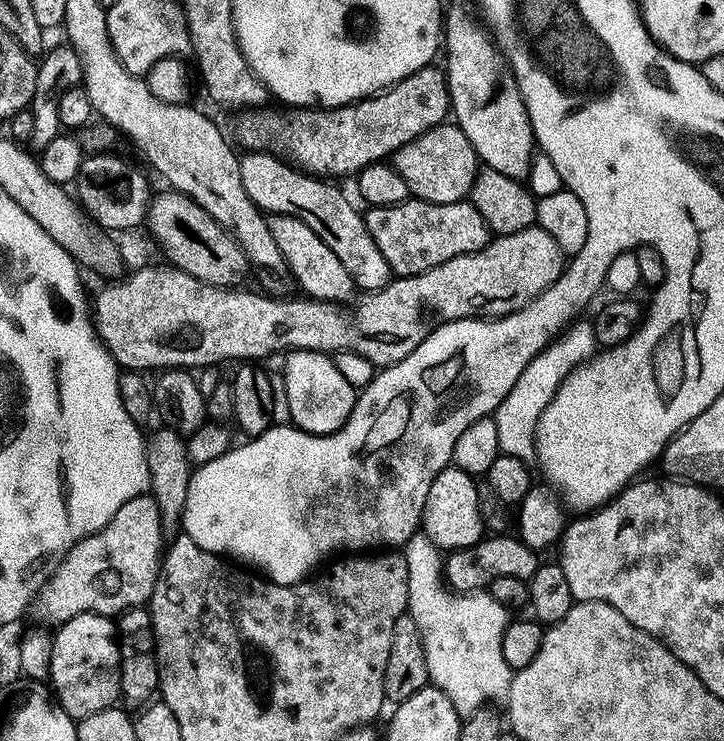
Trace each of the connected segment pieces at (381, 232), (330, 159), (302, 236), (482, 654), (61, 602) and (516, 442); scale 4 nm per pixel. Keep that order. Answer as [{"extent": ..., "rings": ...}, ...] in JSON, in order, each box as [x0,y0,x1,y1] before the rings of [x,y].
[{"extent":[363,198,488,277],"rings":[[[409,198],[398,206],[369,207],[363,213],[364,225],[374,238],[397,277],[422,274],[450,258],[474,254],[488,245],[488,224],[467,199],[453,204],[435,204]]]},{"extent":[235,66,449,178],"rings":[[[429,66],[402,78],[375,96],[355,100],[352,104],[337,108],[264,111],[268,110],[259,107],[237,115],[240,117],[236,120],[235,143],[241,149],[276,150],[280,144],[285,152],[283,155],[295,167],[311,175],[321,178],[351,177],[367,164],[387,161],[406,142],[449,119],[448,78],[441,69],[439,72],[436,66]]]},{"extent":[268,214,354,302],"rings":[[[272,214],[268,216],[268,225],[270,234],[274,234],[274,242],[278,242],[278,250],[282,250],[282,258],[288,263],[295,285],[304,291],[301,293],[305,297],[344,302],[353,295],[354,285],[350,274],[346,274],[346,266],[338,262],[338,254],[334,254],[334,250],[330,250],[330,246],[326,246],[326,242],[322,242],[322,238],[318,238],[310,226],[306,226],[306,222],[293,216]]]},{"extent":[402,530,514,718],"rings":[[[423,530],[403,544],[402,555],[408,567],[407,615],[418,622],[429,681],[454,702],[454,710],[462,718],[496,702],[492,700],[503,701],[514,675],[502,652],[504,632],[510,623],[508,609],[498,606],[487,591],[453,592],[445,586],[441,549]]]},{"extent":[30,494,166,626],"rings":[[[151,494],[130,498],[130,502],[126,502],[122,510],[114,514],[114,518],[110,518],[110,522],[102,531],[82,538],[69,552],[64,553],[59,563],[53,567],[48,581],[32,599],[30,616],[37,620],[35,622],[37,625],[59,626],[83,612],[116,618],[127,612],[129,608],[147,605],[151,601],[156,577],[159,576],[162,567],[164,535],[166,535],[166,529],[160,517],[156,499]]]},{"extent":[494,323,598,466],"rings":[[[591,323],[575,324],[565,327],[548,347],[524,367],[510,394],[506,394],[506,398],[502,398],[502,402],[496,407],[494,419],[498,426],[498,446],[503,455],[518,458],[530,466],[537,463],[536,427],[538,418],[542,418],[542,410],[550,406],[560,383],[598,348]]]}]

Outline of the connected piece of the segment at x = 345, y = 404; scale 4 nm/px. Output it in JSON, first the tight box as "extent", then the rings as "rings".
{"extent":[284,350,357,436],"rings":[[[310,350],[287,353],[284,360],[284,400],[288,403],[291,423],[314,436],[339,432],[356,405],[357,389],[342,376],[331,355]]]}

